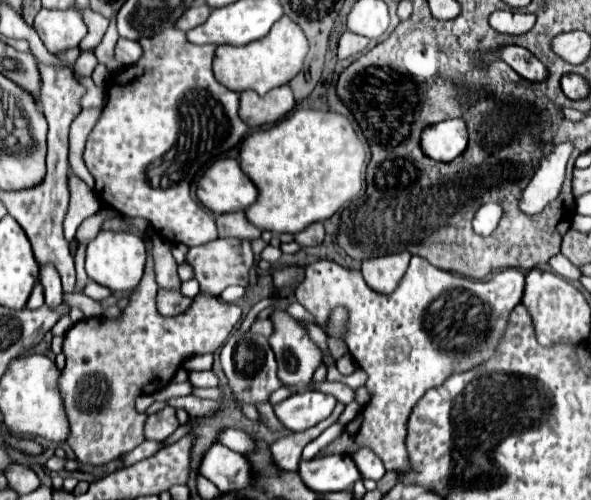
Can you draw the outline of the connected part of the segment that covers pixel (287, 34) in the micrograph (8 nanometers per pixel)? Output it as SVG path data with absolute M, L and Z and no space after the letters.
M280 17L280 21L274 23L274 27L266 37L252 41L250 45L244 47L220 45L214 53L212 69L214 77L230 91L242 93L246 89L252 89L258 95L266 95L270 89L280 87L298 75L306 53L308 53L308 41L302 29L298 29L298 25L294 25L294 21L290 21L288 17Z

